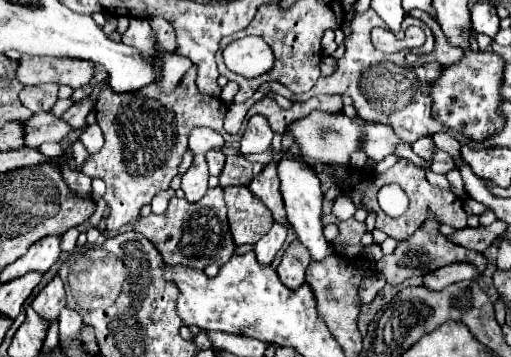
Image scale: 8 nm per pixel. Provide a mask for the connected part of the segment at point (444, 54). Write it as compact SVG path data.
M438 24L430 26L434 36L436 36L436 46L430 54L422 54L422 56L416 56L416 54L408 54L408 62L410 66L424 66L426 62L440 62L442 66L452 66L454 62L458 62L458 58L462 58L462 50L450 46L446 42L446 36L442 32L442 28Z

